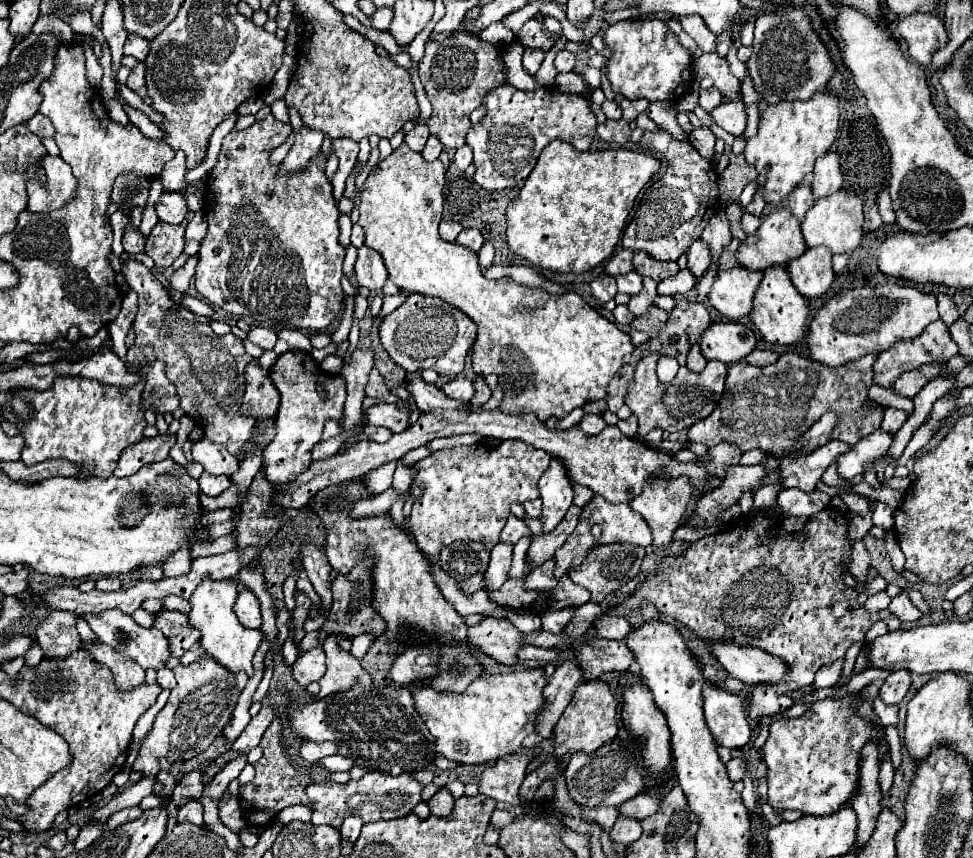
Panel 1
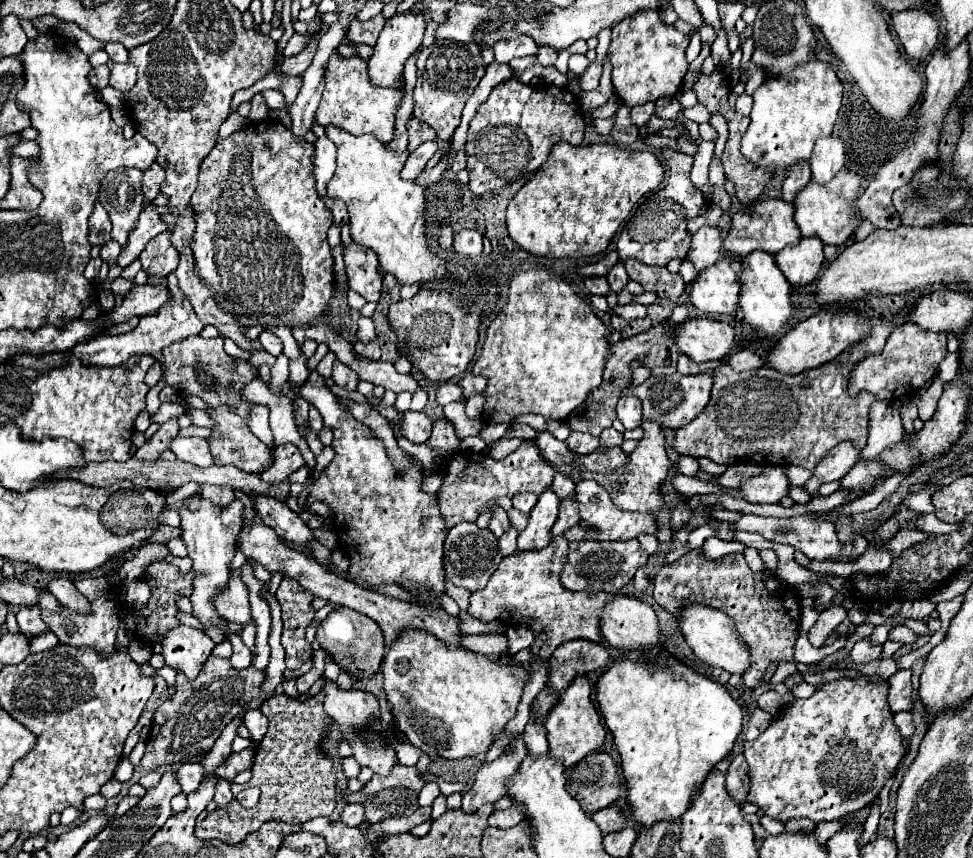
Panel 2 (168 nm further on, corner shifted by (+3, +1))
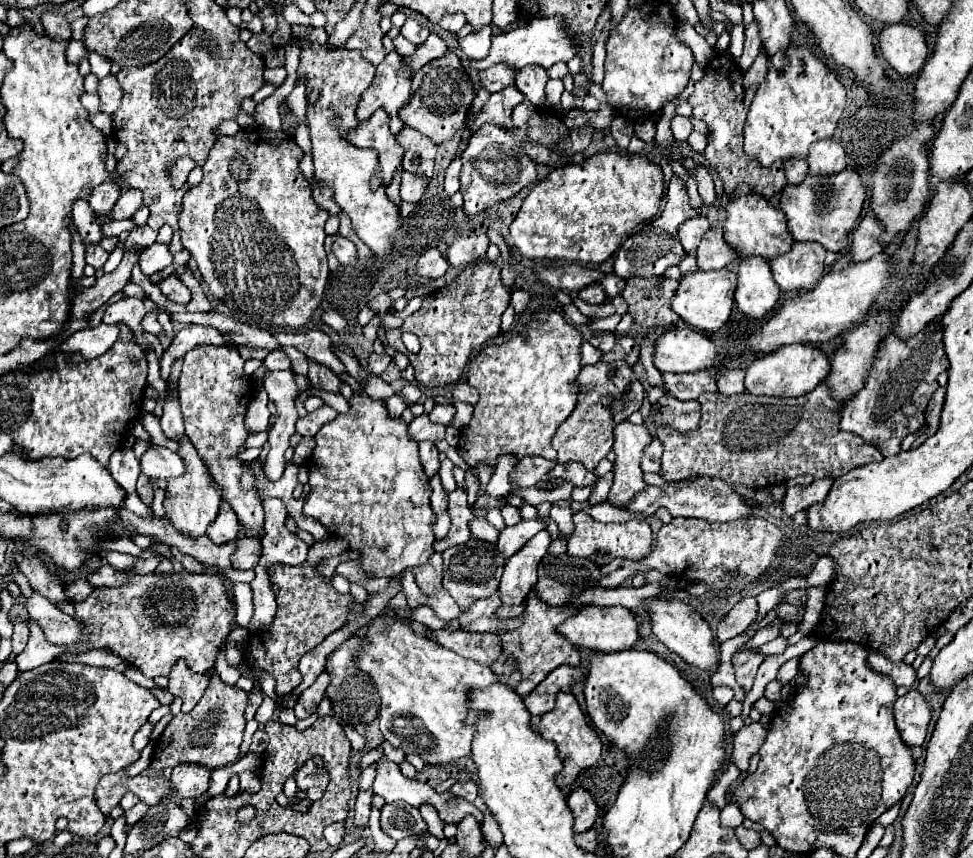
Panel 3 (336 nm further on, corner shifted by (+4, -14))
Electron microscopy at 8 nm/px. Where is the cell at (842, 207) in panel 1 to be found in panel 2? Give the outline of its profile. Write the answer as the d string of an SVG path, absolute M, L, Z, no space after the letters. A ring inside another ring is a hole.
M843 168L837 172L827 184L809 182L799 194L795 194L793 208L795 208L795 222L801 228L803 236L817 234L823 244L843 246L859 226L859 208L855 208L855 200L861 192L861 176Z

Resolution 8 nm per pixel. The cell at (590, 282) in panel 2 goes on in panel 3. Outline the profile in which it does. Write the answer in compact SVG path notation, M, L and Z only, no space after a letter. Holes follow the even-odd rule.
M594 283L594 285L586 287L586 289L582 289L578 293L578 297L582 301L586 301L586 303L604 303L606 301L606 295L604 295L604 289L600 287L600 283Z

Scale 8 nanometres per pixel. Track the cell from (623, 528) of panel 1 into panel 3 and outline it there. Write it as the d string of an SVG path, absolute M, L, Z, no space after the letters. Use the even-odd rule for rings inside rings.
M588 511L574 513L576 531L568 539L568 553L574 557L586 557L596 565L606 565L616 557L640 561L650 553L652 529L646 521L626 521L626 523L600 523Z

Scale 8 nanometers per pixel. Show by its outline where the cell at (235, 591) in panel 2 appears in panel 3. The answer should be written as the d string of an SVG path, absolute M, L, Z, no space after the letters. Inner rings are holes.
M190 571L134 575L122 587L96 587L84 603L76 603L74 617L88 625L88 641L74 647L56 647L48 643L42 629L30 621L30 641L26 649L14 657L14 663L18 665L18 671L28 671L52 661L60 653L110 649L150 679L156 675L168 675L170 667L180 657L188 661L192 671L202 673L212 669L218 645L232 631L234 615L234 603L222 581L214 575L196 575Z

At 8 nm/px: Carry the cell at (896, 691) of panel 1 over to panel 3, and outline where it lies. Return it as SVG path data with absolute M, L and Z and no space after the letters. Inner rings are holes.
M910 689L906 695L898 697L894 703L896 727L906 745L924 743L930 717L932 717L932 709L916 689Z

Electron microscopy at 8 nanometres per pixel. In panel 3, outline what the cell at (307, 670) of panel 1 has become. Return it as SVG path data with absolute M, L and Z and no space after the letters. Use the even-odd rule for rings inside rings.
M322 671L322 673L318 675L318 679L298 697L298 701L296 701L296 705L294 705L294 711L296 711L296 717L298 717L298 719L306 719L308 715L312 715L312 713L318 709L320 701L322 701L324 695L326 695L328 683L330 683L328 673Z

